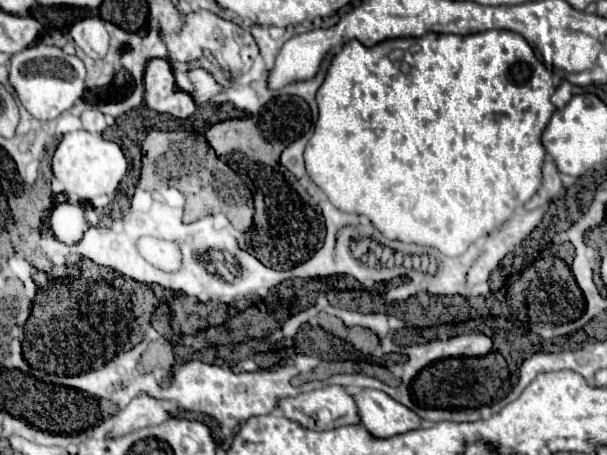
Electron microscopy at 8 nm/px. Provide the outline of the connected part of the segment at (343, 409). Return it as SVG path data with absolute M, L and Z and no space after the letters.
M339 385L279 399L277 409L283 411L283 417L315 431L359 423L353 397L347 395Z

